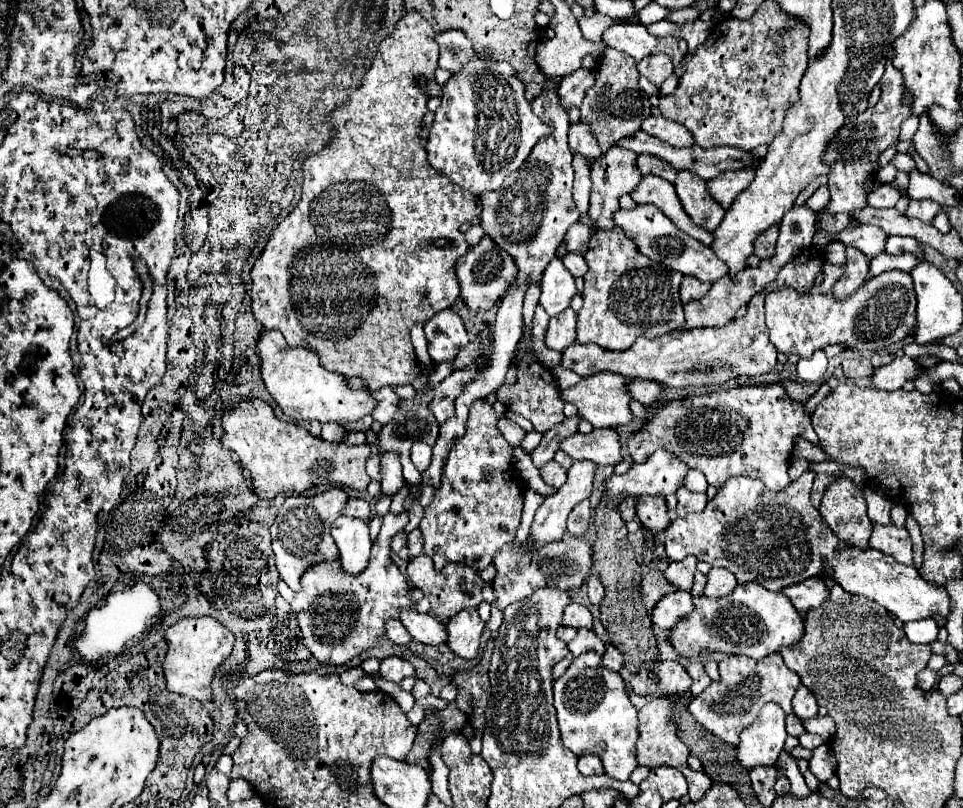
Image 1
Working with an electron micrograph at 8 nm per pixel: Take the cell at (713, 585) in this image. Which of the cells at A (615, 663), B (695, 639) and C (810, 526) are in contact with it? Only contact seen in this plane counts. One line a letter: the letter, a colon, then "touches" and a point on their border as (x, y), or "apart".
A: apart
B: touches (721, 596)
C: touches (729, 570)

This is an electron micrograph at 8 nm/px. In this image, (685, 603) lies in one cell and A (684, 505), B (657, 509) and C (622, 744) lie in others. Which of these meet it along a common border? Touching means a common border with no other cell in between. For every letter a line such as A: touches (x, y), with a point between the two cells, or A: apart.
A: apart
B: apart
C: apart

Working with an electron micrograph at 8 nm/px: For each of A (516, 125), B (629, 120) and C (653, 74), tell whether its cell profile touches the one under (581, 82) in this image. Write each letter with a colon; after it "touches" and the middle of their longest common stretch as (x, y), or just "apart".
A: apart
B: touches (590, 86)
C: apart

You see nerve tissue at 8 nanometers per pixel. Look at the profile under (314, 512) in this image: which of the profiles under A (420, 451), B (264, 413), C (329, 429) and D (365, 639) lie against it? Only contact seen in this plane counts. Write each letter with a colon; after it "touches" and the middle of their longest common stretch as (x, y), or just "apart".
A: apart
B: touches (295, 493)
C: apart
D: touches (310, 566)

